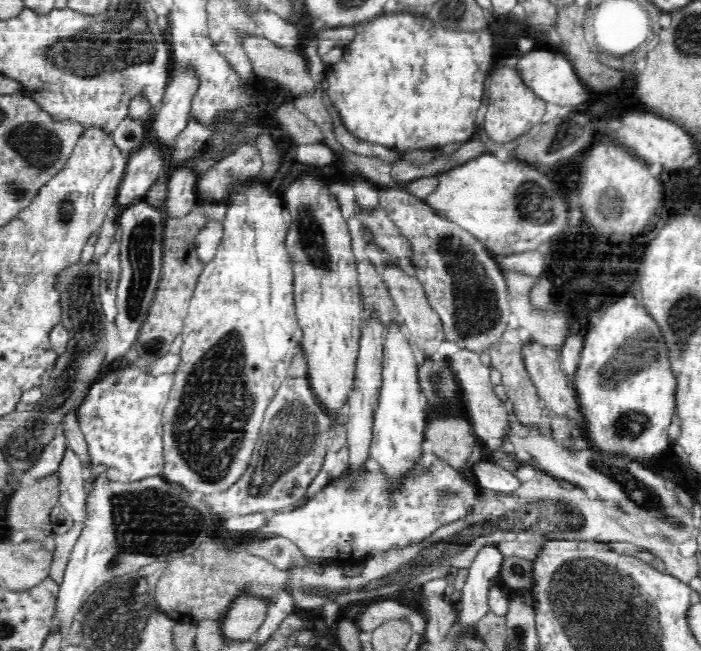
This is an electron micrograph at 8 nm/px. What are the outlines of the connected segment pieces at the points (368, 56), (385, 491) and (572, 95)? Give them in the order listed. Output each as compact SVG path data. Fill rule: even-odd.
M396 12L396 14L377 16L372 22L366 22L364 28L354 36L354 40L344 48L342 60L326 67L324 78L327 80L326 87L330 100L338 111L342 125L350 133L362 141L384 145L386 148L405 154L406 150L430 150L434 146L446 146L450 142L465 142L474 137L478 132L478 124L482 122L478 110L482 108L488 74L491 73L492 64L495 64L497 59L497 54L494 52L494 34L488 28L478 28L477 31L462 31L461 28L446 30L442 24L434 22L432 18L416 16L412 12Z
M426 449L420 456L420 460L414 464L414 468L406 474L400 490L390 492L388 480L382 468L378 468L376 472L366 470L364 476L346 472L342 478L328 482L296 511L268 515L266 523L252 531L252 537L284 536L297 544L305 558L323 560L325 564L335 564L344 569L348 566L356 566L368 558L372 559L374 554L407 548L412 544L422 543L422 540L430 539L440 526L456 520L464 520L472 512L472 506L476 504L476 496L478 496L476 484L466 480L464 474L456 472L446 459Z
M536 47L526 54L520 54L516 67L518 67L524 83L530 89L534 89L534 93L538 97L542 97L546 104L552 102L558 104L558 106L576 108L582 103L588 103L593 98L590 88L586 87L586 84L578 78L570 59L562 52L555 52L547 47Z

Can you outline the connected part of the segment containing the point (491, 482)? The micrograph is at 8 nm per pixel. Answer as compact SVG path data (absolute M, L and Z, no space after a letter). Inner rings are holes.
M475 459L472 464L472 471L474 471L473 478L478 479L478 486L482 489L510 493L518 490L521 484L514 473L510 473L492 461Z

